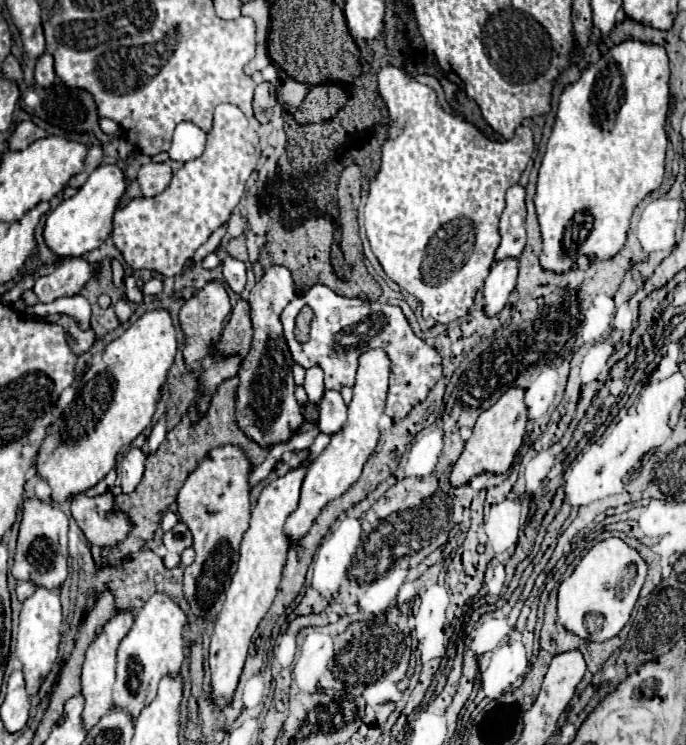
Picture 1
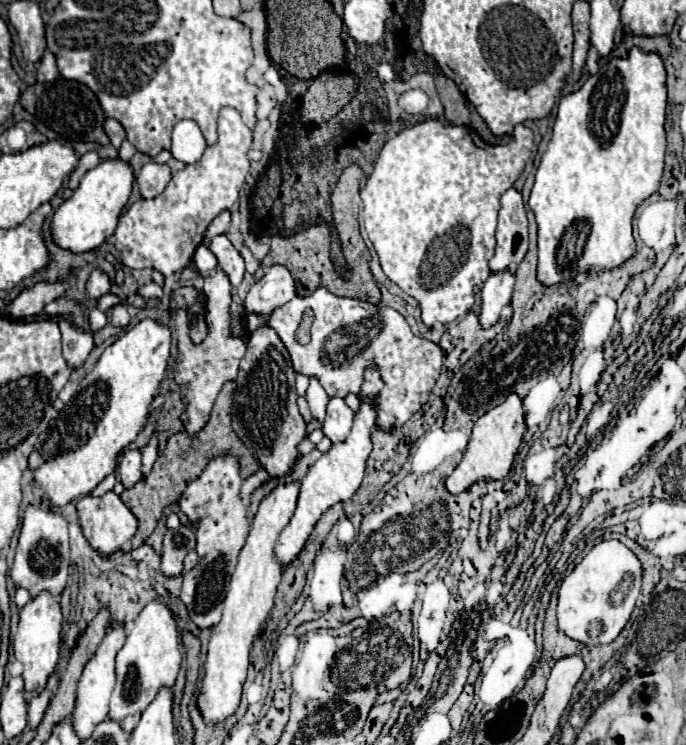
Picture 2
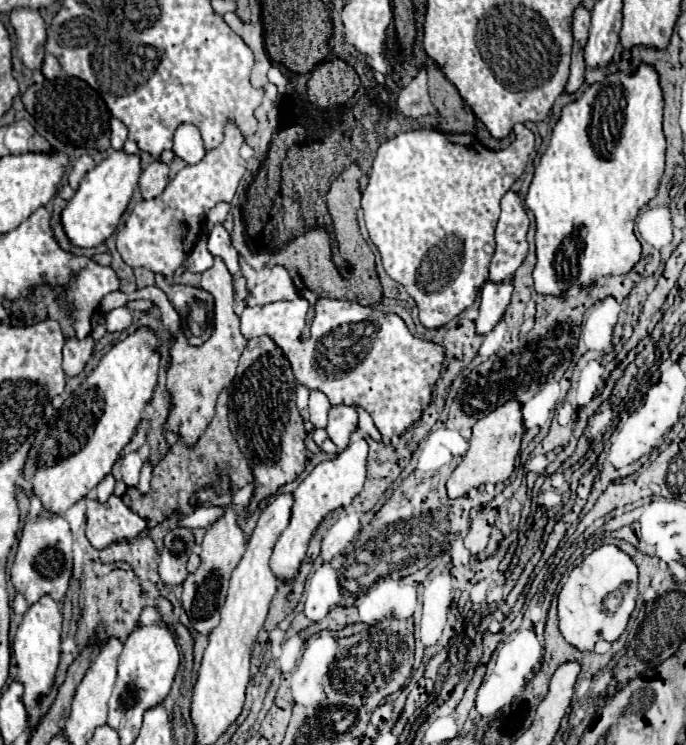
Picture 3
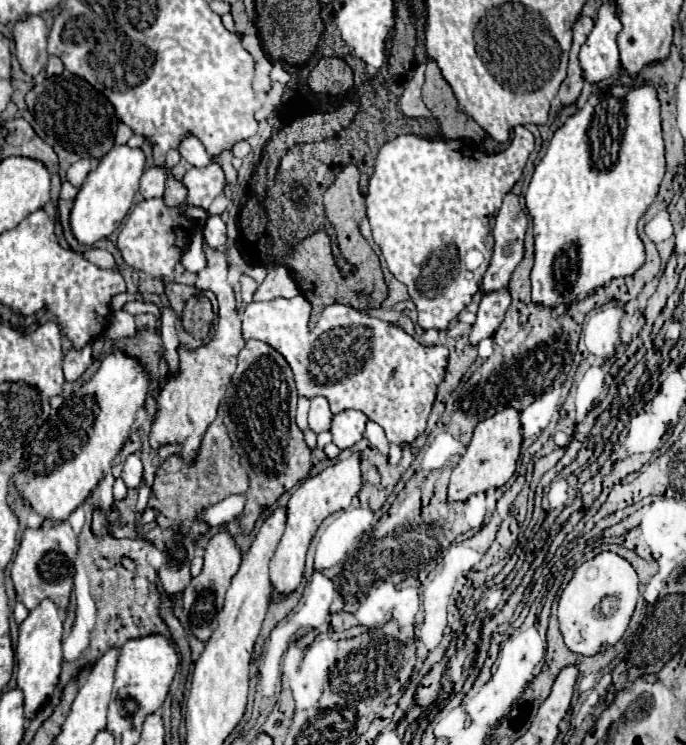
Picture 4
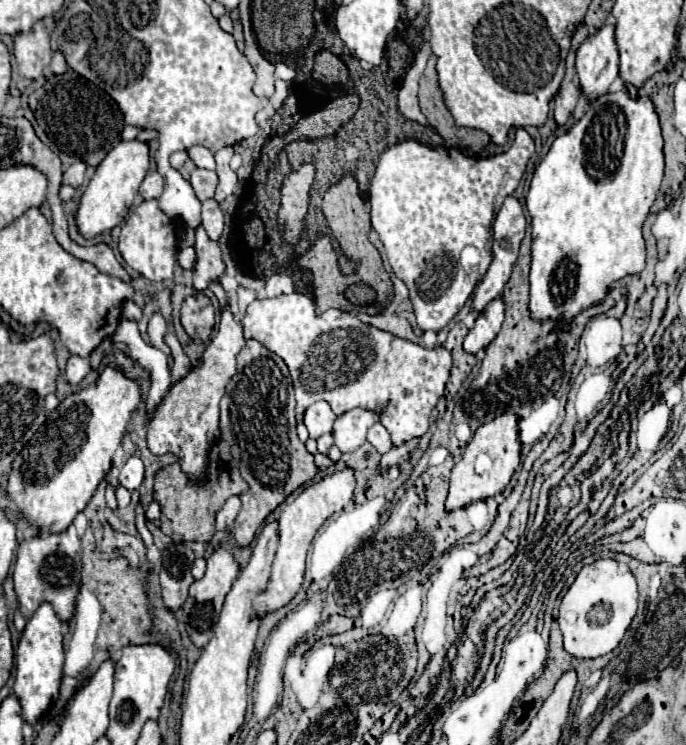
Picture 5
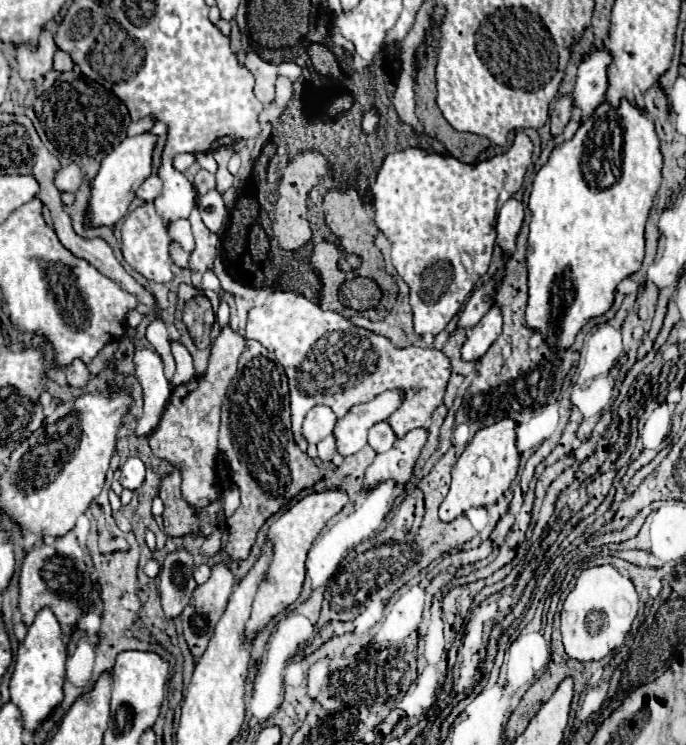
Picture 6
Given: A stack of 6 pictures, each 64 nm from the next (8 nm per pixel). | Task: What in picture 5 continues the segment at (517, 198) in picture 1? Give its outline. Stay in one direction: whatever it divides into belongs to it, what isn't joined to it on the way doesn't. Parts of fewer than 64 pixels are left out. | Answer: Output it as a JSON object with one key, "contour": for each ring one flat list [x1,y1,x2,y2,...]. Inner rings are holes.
{"contour":[[508,196,500,208,500,212,496,214,496,220,494,220,494,246,492,246,492,264,486,272,486,276,480,280,478,288,474,290,474,314,478,316,484,306,502,294,504,286,506,286,506,280,510,280,510,274,512,274,512,268,518,260,518,250,520,250,520,242,524,238,524,230,526,230,526,218,524,218,524,212,522,212,522,206,520,202,514,198,514,196]]}

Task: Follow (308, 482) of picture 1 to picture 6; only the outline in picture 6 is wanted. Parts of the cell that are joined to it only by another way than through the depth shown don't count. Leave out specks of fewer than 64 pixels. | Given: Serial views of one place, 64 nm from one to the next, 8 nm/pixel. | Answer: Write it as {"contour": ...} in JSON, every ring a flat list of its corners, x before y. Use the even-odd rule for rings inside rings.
{"contour":[[330,488,324,492,310,492,298,502,294,502,282,516,278,518,276,524,270,526,270,538,274,542,274,558,270,562,266,582,258,586,254,604,252,604,252,616,246,622,246,634,254,638,276,614,280,614,284,608,288,608,302,590,304,584,304,562,306,554,312,546,312,540,318,536,318,532,324,528,324,524,338,514,344,504,348,504,348,494,344,488]]}

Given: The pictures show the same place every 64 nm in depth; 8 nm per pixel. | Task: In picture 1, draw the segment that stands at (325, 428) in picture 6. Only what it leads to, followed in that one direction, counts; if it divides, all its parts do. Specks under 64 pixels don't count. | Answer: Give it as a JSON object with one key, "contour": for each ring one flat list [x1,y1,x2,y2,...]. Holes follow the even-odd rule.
{"contour":[[310,366,306,368,304,376,304,390,312,402,318,402,324,392,324,372,320,366]]}

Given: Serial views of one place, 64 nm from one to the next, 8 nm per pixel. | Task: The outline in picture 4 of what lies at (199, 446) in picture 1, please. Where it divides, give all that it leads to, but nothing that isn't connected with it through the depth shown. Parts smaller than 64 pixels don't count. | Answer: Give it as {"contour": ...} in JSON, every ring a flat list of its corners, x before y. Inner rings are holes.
{"contour":[[218,408,218,418,210,424,210,428,206,430,200,450,194,458,192,464,186,464,180,456,180,452,172,454,166,462,160,464,160,468,156,470,156,478,152,484,152,494,148,500,148,508,154,508,158,512,156,516,156,524,160,528,172,528,172,526,180,526,180,530,188,536,192,536,194,540,208,530,206,524,198,524,194,522,196,514,232,494,242,494,248,490,250,478,246,474,246,470,240,464,240,456,236,454,232,440,226,432,226,426,222,422,224,416,224,408]]}

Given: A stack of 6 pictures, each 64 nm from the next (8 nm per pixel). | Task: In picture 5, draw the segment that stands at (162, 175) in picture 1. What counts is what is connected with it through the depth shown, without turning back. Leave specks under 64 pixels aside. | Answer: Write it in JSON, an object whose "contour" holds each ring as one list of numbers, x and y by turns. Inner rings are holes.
{"contour":[[152,170,146,174,146,178,142,180,142,186,140,186,140,194,144,200,150,200,150,198,160,198,162,194,162,188,164,188,164,178,158,170]]}

